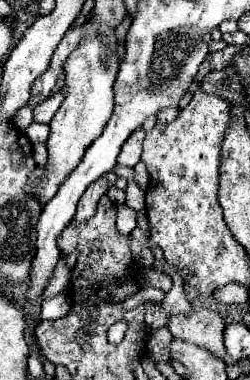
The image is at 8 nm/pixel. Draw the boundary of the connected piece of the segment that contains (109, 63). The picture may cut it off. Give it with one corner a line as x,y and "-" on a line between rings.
113,29
97,37
85,37
79,47
65,61
65,101
51,121
51,133
45,143
47,147
47,165
41,181
35,185
33,197
45,205
57,189
63,185
67,175
79,165
87,147
101,135
105,119
113,111
113,83
119,71
119,59
115,55
115,35

